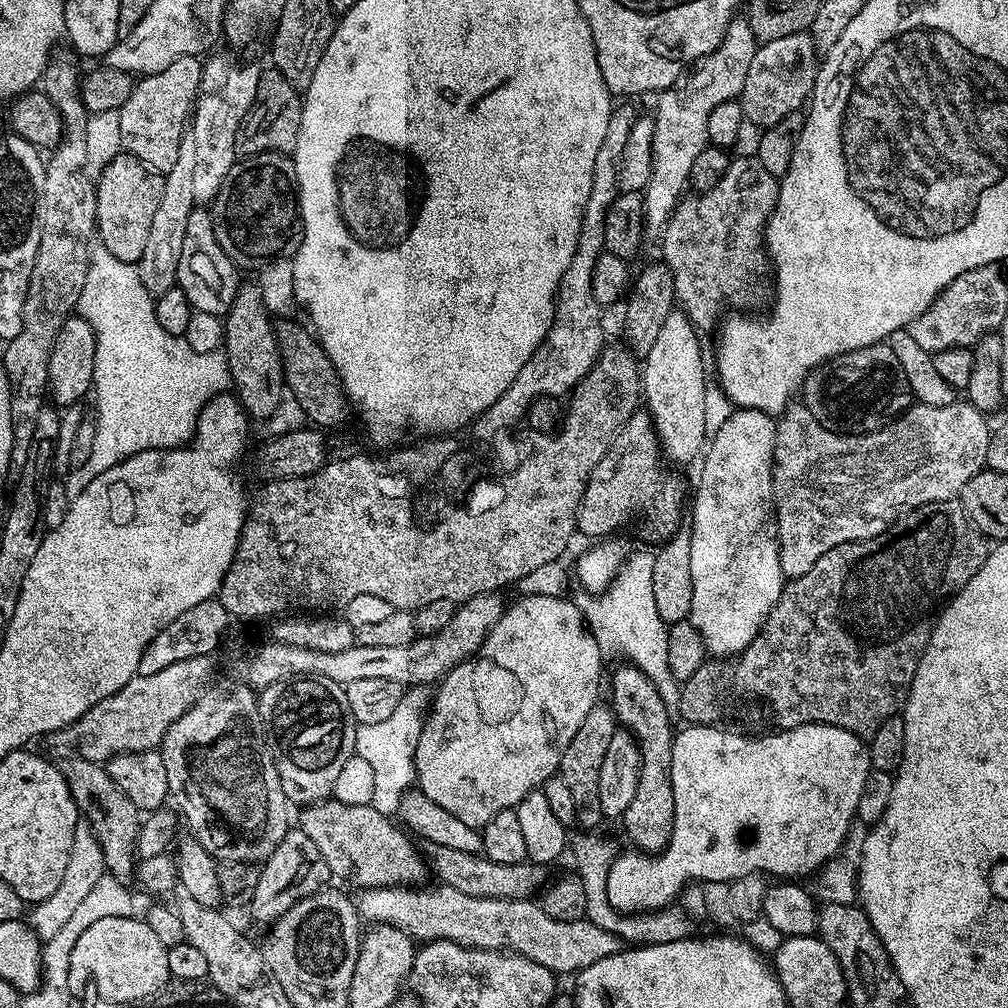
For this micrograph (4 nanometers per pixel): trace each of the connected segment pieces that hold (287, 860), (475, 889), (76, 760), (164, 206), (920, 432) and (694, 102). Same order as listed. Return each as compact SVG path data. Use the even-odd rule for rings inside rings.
M290 830L282 842L270 854L268 859L263 861L259 869L257 889L254 890L254 898L250 905L250 913L263 926L271 926L279 920L290 906L294 906L302 898L320 891L329 883L330 873L326 866L326 858L322 858L322 853L318 846L299 830Z
M431 845L426 860L431 873L439 883L448 884L454 890L471 896L485 896L499 900L526 900L535 897L536 891L545 887L549 869L542 864L503 864L485 858L483 855L466 850L450 850L450 846Z
M75 754L69 757L69 760L59 761L58 767L70 786L70 794L77 808L86 817L91 835L102 846L104 867L116 879L127 881L128 875L131 872L133 875L134 872L136 836L142 821L141 813L134 806L134 802L130 802L130 798L126 798L126 794L122 794L118 786L114 786L114 778L110 778L104 764L95 764Z
M188 130L178 146L178 159L174 161L174 166L163 173L162 199L158 202L158 210L151 222L150 235L146 238L146 246L142 249L142 258L138 265L142 286L146 286L153 298L177 287L176 271L178 258L182 254L182 238L186 235L186 221L190 219L192 209L197 207L194 198L194 161L194 134Z
M957 400L947 406L930 406L916 402L909 405L907 411L902 415L876 431L846 433L832 431L828 427L822 426L818 418L811 414L809 408L802 402L789 404L777 419L774 454L772 455L772 494L773 507L776 509L777 544L781 547L784 544L784 536L786 536L788 538L786 542L792 542L792 550L796 550L794 546L802 546L802 548L798 548L800 552L802 550L806 554L818 552L816 554L817 561L827 551L834 549L835 546L876 537L878 534L887 531L897 520L903 519L913 512L914 509L928 505L930 502L948 501L959 497L961 490L965 488L970 478L985 469L986 451L991 436L991 427L986 420L985 413L978 411L966 400Z
M733 18L720 45L683 77L679 87L665 88L659 93L657 100L660 101L654 111L656 125L652 135L652 173L648 185L642 189L644 222L649 233L659 233L667 225L678 201L685 195L684 187L689 187L694 158L709 147L710 113L714 111L714 106L722 106L722 102L739 97L746 86L746 74L750 70L750 62L754 62L757 47L754 30L747 19Z

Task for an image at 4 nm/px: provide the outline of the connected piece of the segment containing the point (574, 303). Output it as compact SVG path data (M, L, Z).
M624 108L621 112L620 109L613 111L610 122L606 126L606 138L602 138L602 150L598 150L598 158L594 162L594 182L590 186L590 198L586 202L578 250L574 250L574 258L570 258L570 266L566 266L566 274L562 274L560 289L556 292L556 316L552 320L546 338L538 346L538 350L534 350L530 362L526 362L526 366L522 366L522 370L518 370L518 378L514 378L514 382L507 390L512 400L521 400L520 408L531 405L532 401L539 396L567 397L572 389L582 382L584 375L593 368L596 359L606 347L604 320L600 317L602 307L594 298L592 279L594 278L595 263L606 250L604 246L604 223L606 222L608 207L615 202L620 192L620 155L626 150L626 142L630 138L633 123L634 115L632 116L630 109Z

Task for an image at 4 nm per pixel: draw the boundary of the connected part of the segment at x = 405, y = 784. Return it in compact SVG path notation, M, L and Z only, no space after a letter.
M411 685L405 689L398 709L385 721L357 727L355 755L364 758L373 767L374 798L371 803L383 816L391 817L399 813L401 798L415 783L418 741L433 699L434 692L429 685Z

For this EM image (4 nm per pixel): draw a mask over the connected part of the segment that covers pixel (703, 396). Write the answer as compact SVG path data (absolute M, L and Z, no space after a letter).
M673 310L662 325L658 339L648 351L642 364L642 400L651 416L663 455L676 464L688 464L701 455L706 444L708 428L708 388L704 385L704 352L700 349L700 336L695 324L683 311Z

